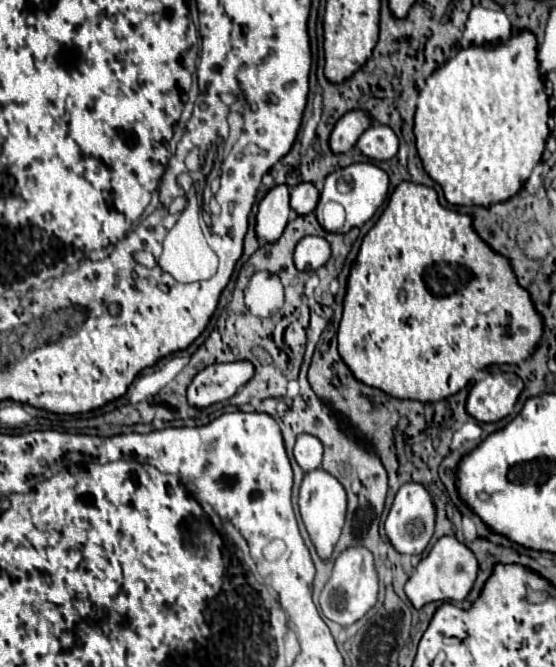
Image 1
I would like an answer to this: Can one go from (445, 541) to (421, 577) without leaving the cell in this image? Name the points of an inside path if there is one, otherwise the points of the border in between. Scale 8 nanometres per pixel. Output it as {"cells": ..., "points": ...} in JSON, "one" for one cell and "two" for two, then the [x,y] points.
{"cells":"one","points":[[433,559]]}

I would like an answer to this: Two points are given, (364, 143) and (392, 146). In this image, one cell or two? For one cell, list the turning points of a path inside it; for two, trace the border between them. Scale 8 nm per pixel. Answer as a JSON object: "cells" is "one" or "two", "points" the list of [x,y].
{"cells":"one","points":[[380,131],[388,139]]}

